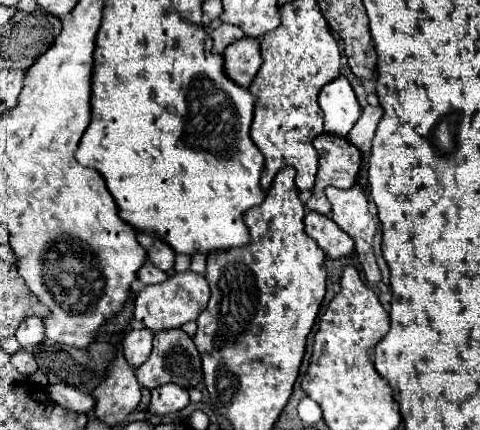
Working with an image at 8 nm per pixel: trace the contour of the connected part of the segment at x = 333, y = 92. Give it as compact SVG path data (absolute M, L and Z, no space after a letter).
M338 76L326 84L318 96L318 104L324 112L324 130L328 134L346 138L360 116L360 104L348 78Z

